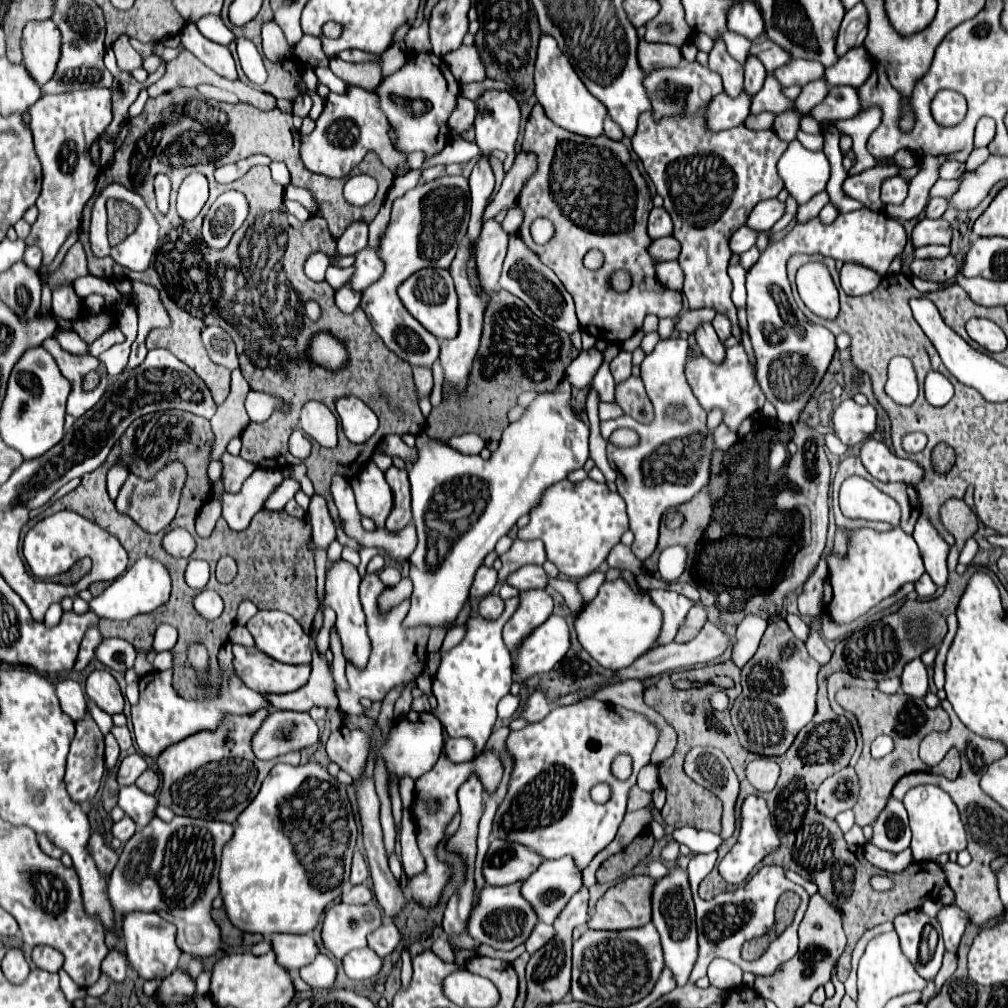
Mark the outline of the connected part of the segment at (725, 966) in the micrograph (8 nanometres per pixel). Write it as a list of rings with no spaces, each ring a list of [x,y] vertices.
[[[714,959],[708,967],[708,979],[710,979],[710,985],[714,985],[722,991],[740,987],[742,985],[742,969],[726,959]]]

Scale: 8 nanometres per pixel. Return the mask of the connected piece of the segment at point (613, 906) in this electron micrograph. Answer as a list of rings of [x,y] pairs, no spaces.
[[[628,877],[610,887],[596,903],[596,913],[588,919],[588,929],[632,929],[650,923],[652,877]]]

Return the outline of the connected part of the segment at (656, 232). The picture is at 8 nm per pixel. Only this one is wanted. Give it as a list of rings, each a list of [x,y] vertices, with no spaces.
[[[652,209],[648,219],[648,235],[650,239],[660,239],[672,235],[672,219],[664,209]]]

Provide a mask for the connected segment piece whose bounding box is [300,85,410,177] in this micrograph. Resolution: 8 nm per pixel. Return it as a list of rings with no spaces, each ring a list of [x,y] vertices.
[[[350,85],[344,95],[330,93],[324,101],[324,111],[316,119],[316,129],[302,137],[300,155],[304,165],[326,177],[346,177],[366,153],[374,151],[380,161],[394,173],[408,173],[410,165],[402,153],[398,153],[388,137],[388,119],[378,107],[378,97],[372,91]]]

